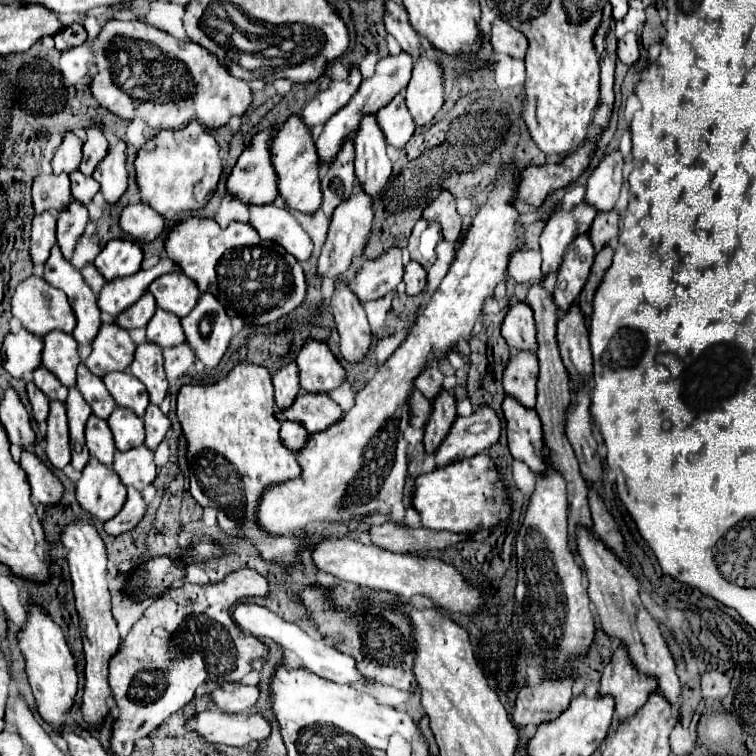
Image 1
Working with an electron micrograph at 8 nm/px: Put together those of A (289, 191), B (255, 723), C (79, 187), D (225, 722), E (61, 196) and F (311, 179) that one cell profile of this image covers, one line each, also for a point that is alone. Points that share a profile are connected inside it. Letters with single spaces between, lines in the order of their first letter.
A F
B D
C
E

